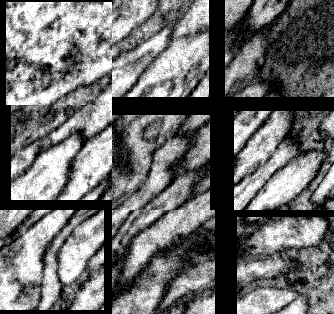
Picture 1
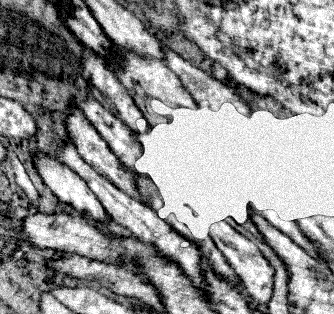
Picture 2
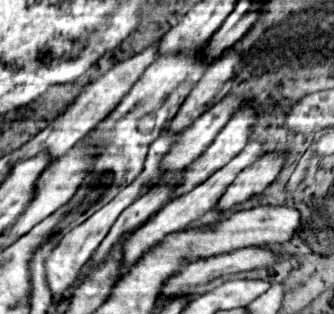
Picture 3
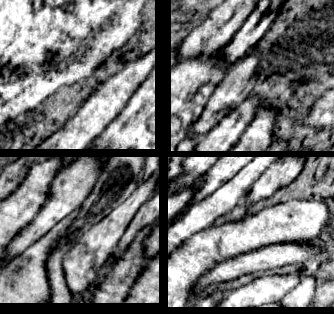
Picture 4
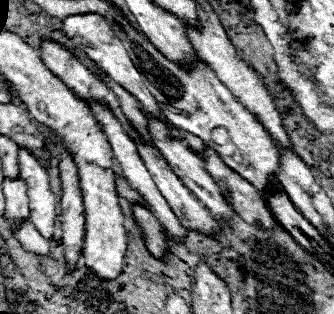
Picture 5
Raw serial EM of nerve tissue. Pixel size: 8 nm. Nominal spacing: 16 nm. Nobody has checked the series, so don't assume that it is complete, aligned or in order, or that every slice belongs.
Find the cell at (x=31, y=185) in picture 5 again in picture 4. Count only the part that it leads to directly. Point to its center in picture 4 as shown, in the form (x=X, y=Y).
(x=271, y=288)

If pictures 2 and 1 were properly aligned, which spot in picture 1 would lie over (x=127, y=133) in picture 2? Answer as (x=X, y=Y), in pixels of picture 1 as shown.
(x=202, y=134)

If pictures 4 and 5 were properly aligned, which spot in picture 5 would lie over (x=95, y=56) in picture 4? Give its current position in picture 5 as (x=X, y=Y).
(x=295, y=85)

